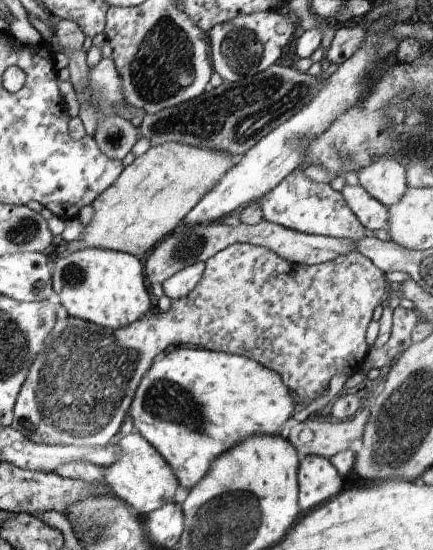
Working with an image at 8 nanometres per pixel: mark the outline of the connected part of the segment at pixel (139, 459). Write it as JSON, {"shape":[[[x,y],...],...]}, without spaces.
{"shape":[[[132,432],[128,436],[120,437],[116,444],[118,458],[114,460],[110,468],[107,468],[104,476],[112,494],[129,504],[136,512],[139,512],[141,517],[152,513],[153,510],[158,510],[160,506],[172,503],[172,498],[181,484],[173,468],[165,458],[162,458],[153,443],[146,442],[141,434]]]}

